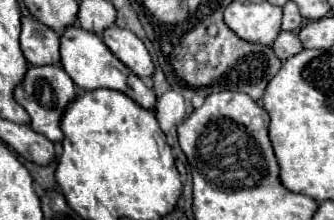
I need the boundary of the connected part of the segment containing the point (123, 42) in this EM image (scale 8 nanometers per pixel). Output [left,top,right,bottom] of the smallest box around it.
[103,25,155,79]

